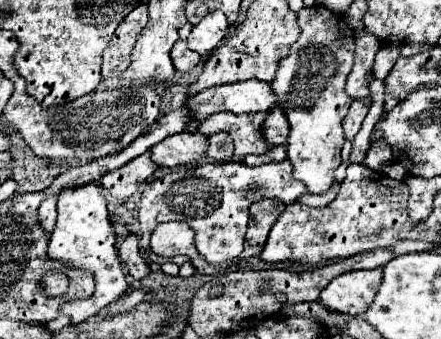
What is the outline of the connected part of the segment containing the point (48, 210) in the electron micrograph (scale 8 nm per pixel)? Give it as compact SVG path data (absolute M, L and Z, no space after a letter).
M51 195L47 197L41 207L39 207L39 223L43 225L43 229L47 233L53 231L55 227L55 219L57 219L57 211L55 211L55 205L57 205L57 195Z

